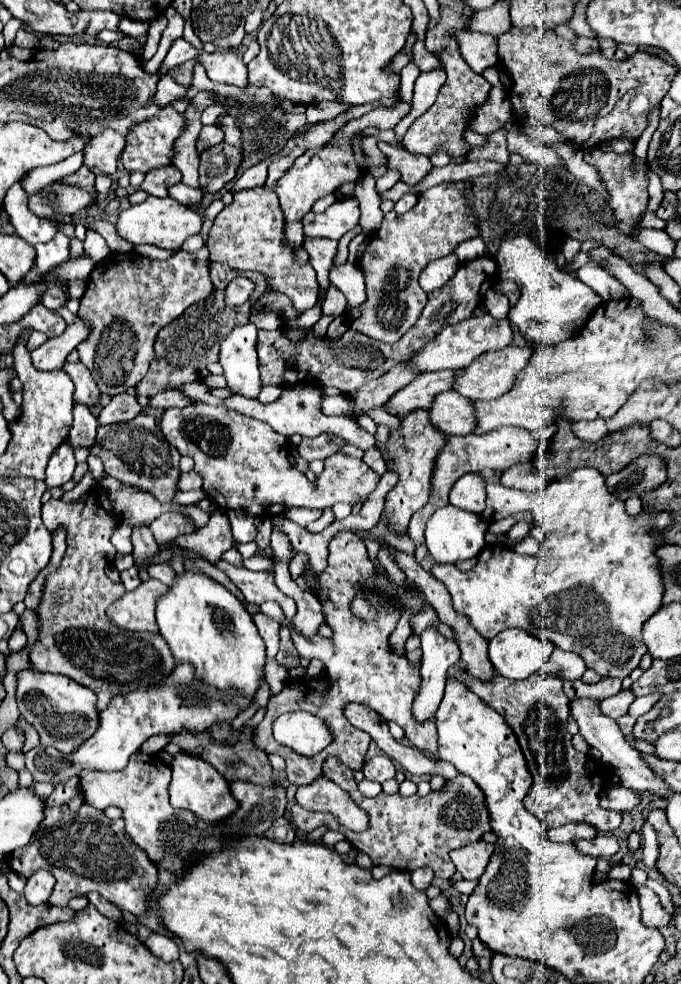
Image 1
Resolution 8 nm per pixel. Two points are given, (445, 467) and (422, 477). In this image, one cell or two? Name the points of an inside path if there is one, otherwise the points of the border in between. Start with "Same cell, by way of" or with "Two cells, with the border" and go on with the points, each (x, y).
Two cells, with the border (405, 534), (412, 516), (428, 503), (433, 488), (433, 469), (437, 462), (437, 455), (445, 446), (449, 436)

